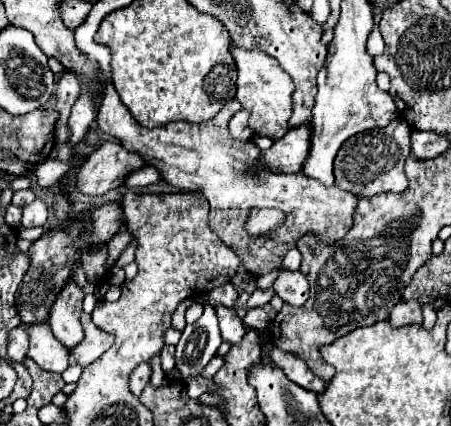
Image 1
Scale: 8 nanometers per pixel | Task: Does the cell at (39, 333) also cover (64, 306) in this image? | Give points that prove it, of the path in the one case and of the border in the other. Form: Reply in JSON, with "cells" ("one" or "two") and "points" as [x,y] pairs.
{"cells":"two","points":[[47,323],[50,325],[50,328],[52,329],[52,334],[62,344],[64,344],[64,346],[69,351]]}

